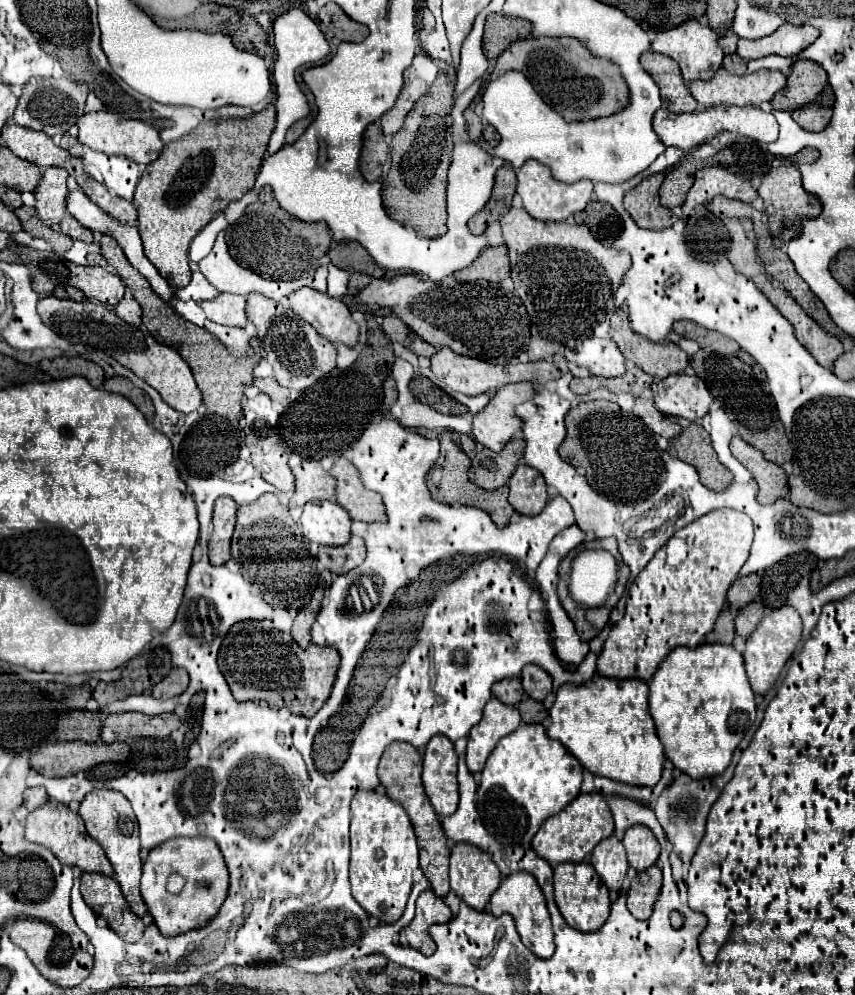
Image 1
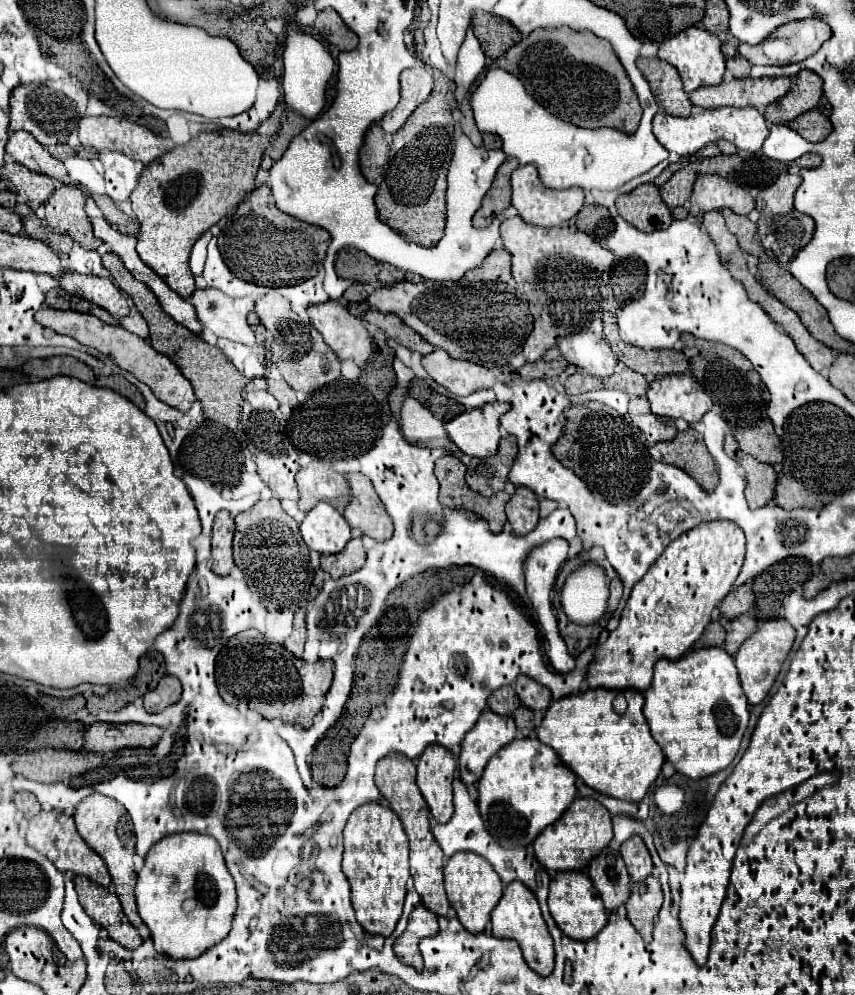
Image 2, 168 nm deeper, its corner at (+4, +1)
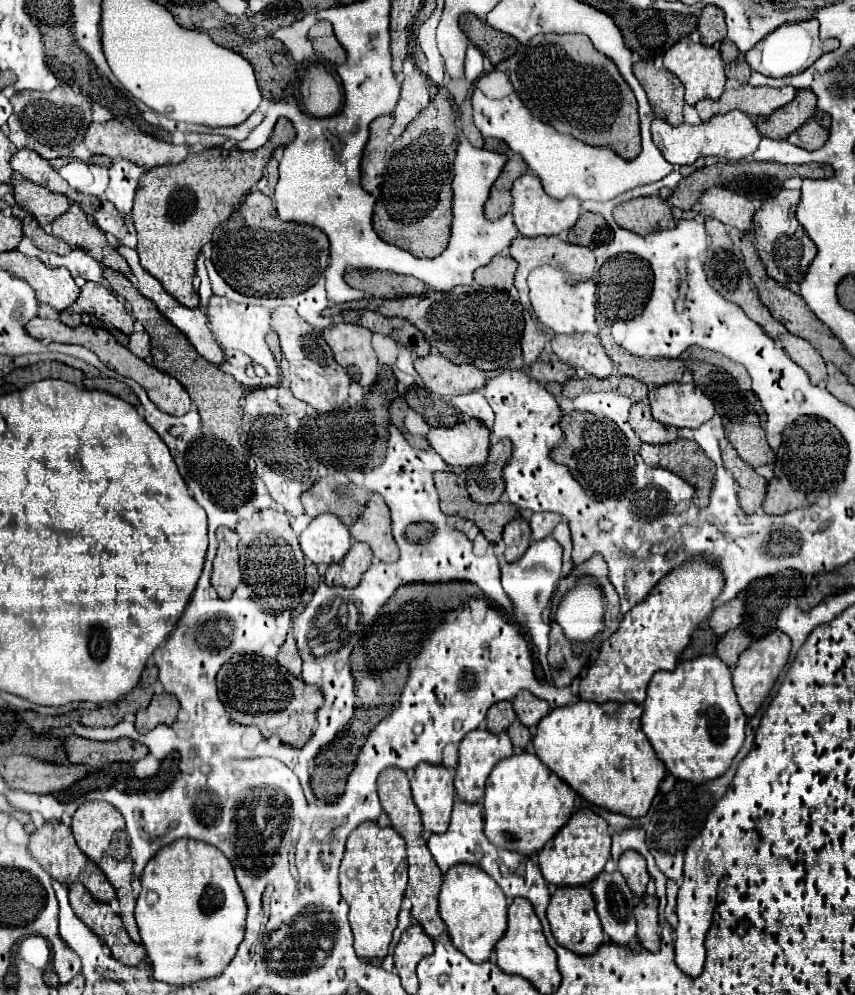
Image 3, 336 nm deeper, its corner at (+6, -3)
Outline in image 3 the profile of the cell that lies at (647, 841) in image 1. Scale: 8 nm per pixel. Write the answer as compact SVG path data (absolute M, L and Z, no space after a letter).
M627 850L621 854L619 858L619 872L625 876L629 888L643 896L645 894L645 888L647 888L647 882L649 882L649 874L647 874L647 866L645 866L645 858L635 852L635 850Z

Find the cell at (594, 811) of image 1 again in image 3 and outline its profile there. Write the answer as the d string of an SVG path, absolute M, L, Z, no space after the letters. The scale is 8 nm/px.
M589 808L577 810L569 822L539 850L539 868L549 884L581 886L589 884L605 866L611 852L609 824Z

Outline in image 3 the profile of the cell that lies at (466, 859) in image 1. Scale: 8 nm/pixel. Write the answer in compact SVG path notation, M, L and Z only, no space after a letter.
M455 864L443 876L439 894L439 914L447 924L447 934L457 950L469 956L473 962L485 962L491 958L495 942L507 928L507 898L485 870L473 864Z

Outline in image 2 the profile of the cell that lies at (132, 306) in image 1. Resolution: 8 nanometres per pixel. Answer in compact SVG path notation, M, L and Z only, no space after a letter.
M131 312L129 316L121 318L121 326L129 332L133 332L135 336L147 340L149 338L149 328L147 328L147 322L143 320L143 316L139 312Z

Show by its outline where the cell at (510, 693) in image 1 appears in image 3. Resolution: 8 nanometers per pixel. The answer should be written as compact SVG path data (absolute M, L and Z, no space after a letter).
M501 700L487 710L487 720L485 722L487 722L487 730L499 734L499 732L507 730L513 720L515 720L513 704L509 700Z

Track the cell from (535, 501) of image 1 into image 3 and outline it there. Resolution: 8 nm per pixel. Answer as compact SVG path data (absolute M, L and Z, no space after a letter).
M523 516L513 518L505 530L503 530L503 542L505 542L505 560L515 562L521 558L521 554L529 548L531 542L531 526Z

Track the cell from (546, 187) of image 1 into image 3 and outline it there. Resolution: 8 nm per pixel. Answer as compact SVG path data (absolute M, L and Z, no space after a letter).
M523 174L513 182L513 218L515 226L521 236L543 236L543 234L559 234L563 230L569 230L575 226L579 214L581 214L581 204L575 196L567 196L563 200L555 200L545 194L541 180L535 174Z

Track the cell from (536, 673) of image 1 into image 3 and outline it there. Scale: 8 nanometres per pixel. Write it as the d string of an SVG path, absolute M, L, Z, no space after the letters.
M527 690L519 692L519 694L513 698L513 706L515 706L517 718L519 718L525 726L535 726L535 724L539 724L539 720L551 710L545 700L541 700L541 698L529 694Z

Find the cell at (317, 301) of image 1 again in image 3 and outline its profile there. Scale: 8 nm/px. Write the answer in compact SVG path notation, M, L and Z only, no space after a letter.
M347 322L333 324L333 326L329 326L329 328L323 330L323 338L329 344L329 348L333 350L337 364L343 366L343 370L349 374L351 380L363 384L365 388L369 388L375 382L377 370L379 370L377 356L375 356L373 348L371 348L371 336L373 334L367 328L363 328L359 324L347 324Z

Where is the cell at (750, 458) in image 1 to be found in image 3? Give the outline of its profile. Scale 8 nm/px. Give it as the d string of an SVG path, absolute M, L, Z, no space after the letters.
M727 438L721 440L721 456L727 470L731 470L739 482L739 504L747 514L753 514L767 494L767 480L759 476L747 462L739 458Z

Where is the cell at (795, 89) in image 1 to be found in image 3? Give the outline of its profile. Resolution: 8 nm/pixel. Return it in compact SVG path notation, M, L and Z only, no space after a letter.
M803 88L803 90L797 90L795 98L787 106L769 114L769 118L759 116L757 118L757 128L763 136L787 138L801 124L805 124L815 110L817 110L815 92L811 88Z

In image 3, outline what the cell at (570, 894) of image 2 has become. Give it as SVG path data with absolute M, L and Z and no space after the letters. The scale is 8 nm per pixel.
M561 886L555 890L555 894L549 900L547 908L547 920L551 924L551 932L555 940L577 952L577 954L593 954L601 942L605 942L605 932L601 928L601 922L595 912L595 902L591 896L591 890L587 886Z

